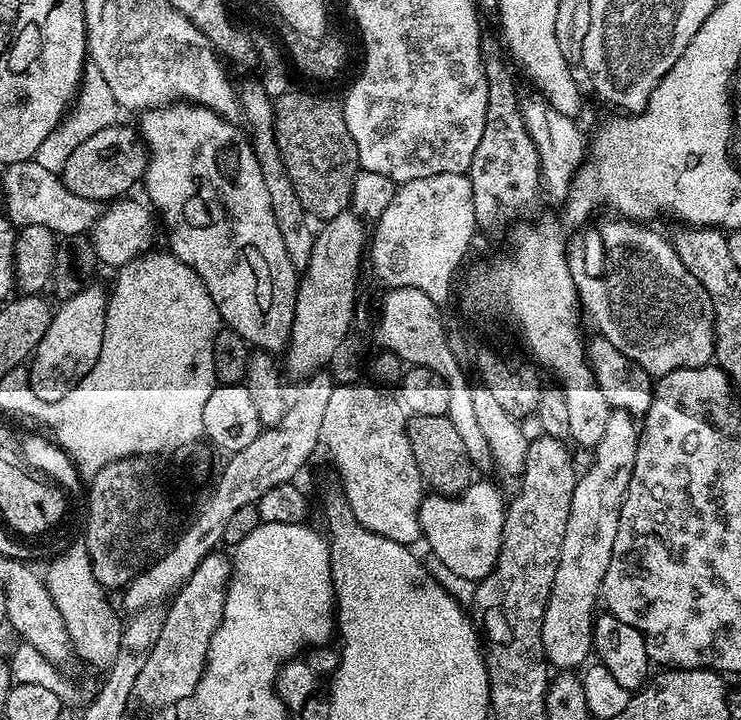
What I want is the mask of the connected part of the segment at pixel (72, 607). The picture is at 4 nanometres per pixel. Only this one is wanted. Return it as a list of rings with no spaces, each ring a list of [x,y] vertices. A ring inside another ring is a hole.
[[[76,539],[60,556],[53,560],[48,572],[45,573],[45,584],[51,598],[54,600],[58,612],[62,615],[62,622],[69,636],[69,647],[92,667],[107,672],[114,666],[114,661],[118,658],[121,646],[122,624],[118,622],[115,612],[110,608],[106,596],[106,590],[98,583],[94,577],[94,570],[90,564],[90,556],[87,544],[83,539]]]

